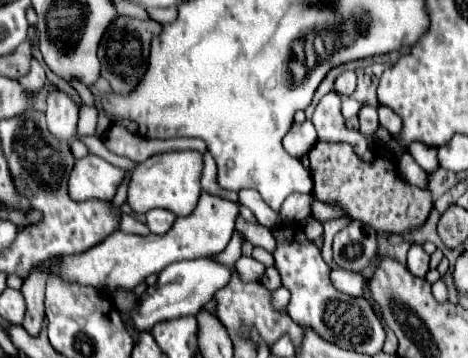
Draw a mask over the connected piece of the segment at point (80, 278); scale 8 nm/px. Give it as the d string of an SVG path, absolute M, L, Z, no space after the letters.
M203 192L195 210L189 216L179 216L167 234L161 236L149 234L143 238L135 234L115 232L113 236L105 238L101 244L89 248L87 252L61 256L57 272L61 280L77 282L81 286L93 286L99 292L111 292L115 288L131 290L139 282L143 282L149 274L159 274L165 266L173 262L223 252L233 236L237 216L239 216L237 204Z

